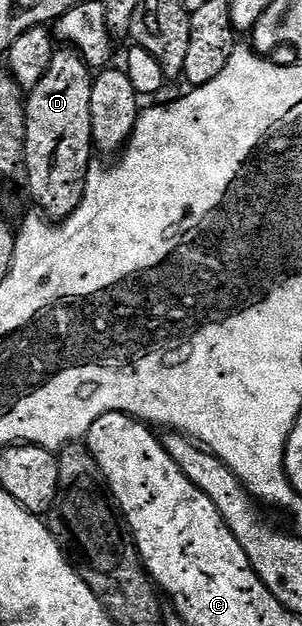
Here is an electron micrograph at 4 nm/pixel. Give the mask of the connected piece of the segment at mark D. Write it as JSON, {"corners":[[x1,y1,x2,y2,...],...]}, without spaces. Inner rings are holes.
{"corners":[[70,48,56,49,49,64,49,72,41,76,37,88,27,95,27,139,25,140,25,164,27,165,26,189,31,189,31,198,36,207,52,220,69,217,81,204,87,173,93,169,91,154,91,121,89,120,89,92,93,71,85,64,79,53]]}

